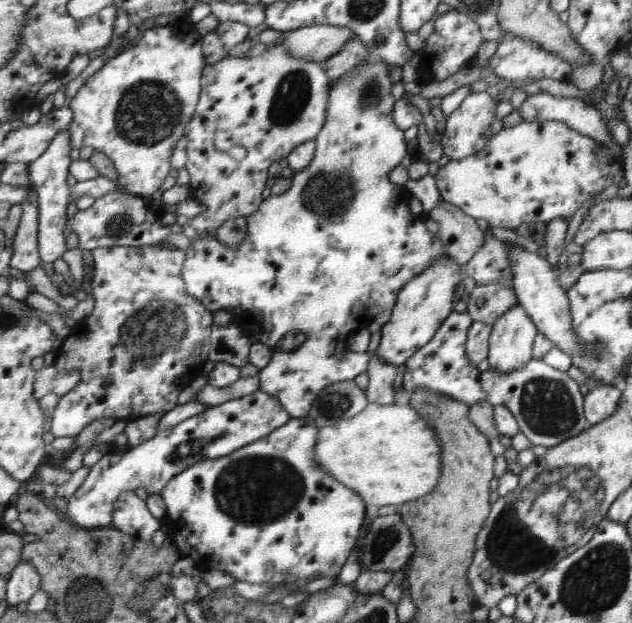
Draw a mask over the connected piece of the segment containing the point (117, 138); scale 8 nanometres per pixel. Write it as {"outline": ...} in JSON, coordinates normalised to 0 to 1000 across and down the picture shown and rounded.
{"outline":[[[296,29],[290,30],[280,40],[233,42],[233,48],[226,55],[226,61],[210,72],[209,79],[179,91],[153,120],[149,120],[138,130],[138,133],[128,141],[128,146],[120,152],[117,159],[108,164],[109,172],[117,177],[117,194],[111,204],[116,212],[116,230],[122,239],[131,239],[131,236],[147,236],[152,242],[163,244],[174,252],[180,262],[182,271],[185,273],[187,284],[184,294],[190,299],[195,307],[207,313],[228,315],[237,318],[239,310],[245,310],[258,291],[264,287],[271,268],[267,268],[267,255],[271,255],[271,246],[280,233],[280,226],[294,217],[296,202],[304,191],[305,181],[309,180],[310,170],[315,164],[318,149],[318,120],[326,108],[324,87],[321,87],[321,63],[313,50],[310,40]]]}

